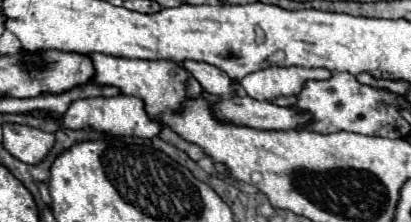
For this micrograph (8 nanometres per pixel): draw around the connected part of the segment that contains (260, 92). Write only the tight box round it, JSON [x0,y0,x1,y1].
[241,66,333,100]

